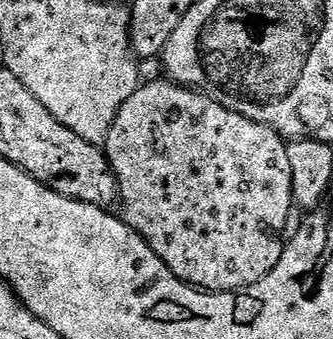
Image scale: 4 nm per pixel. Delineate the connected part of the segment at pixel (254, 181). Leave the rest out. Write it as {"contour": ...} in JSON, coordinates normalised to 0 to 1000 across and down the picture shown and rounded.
{"contour":[[[508,233],[450,239],[417,248],[414,263],[357,322],[333,381],[312,419],[312,448],[336,504],[354,519],[354,587],[360,596],[360,637],[396,681],[408,681],[480,752],[492,788],[529,811],[559,841],[589,853],[616,853],[622,864],[709,864],[718,853],[739,853],[757,835],[793,823],[829,776],[841,776],[859,661],[871,652],[871,617],[886,614],[883,566],[877,563],[877,493],[865,481],[862,419],[826,381],[805,378],[793,363],[769,363],[661,304],[649,304],[616,274],[592,263],[565,263]]]}

